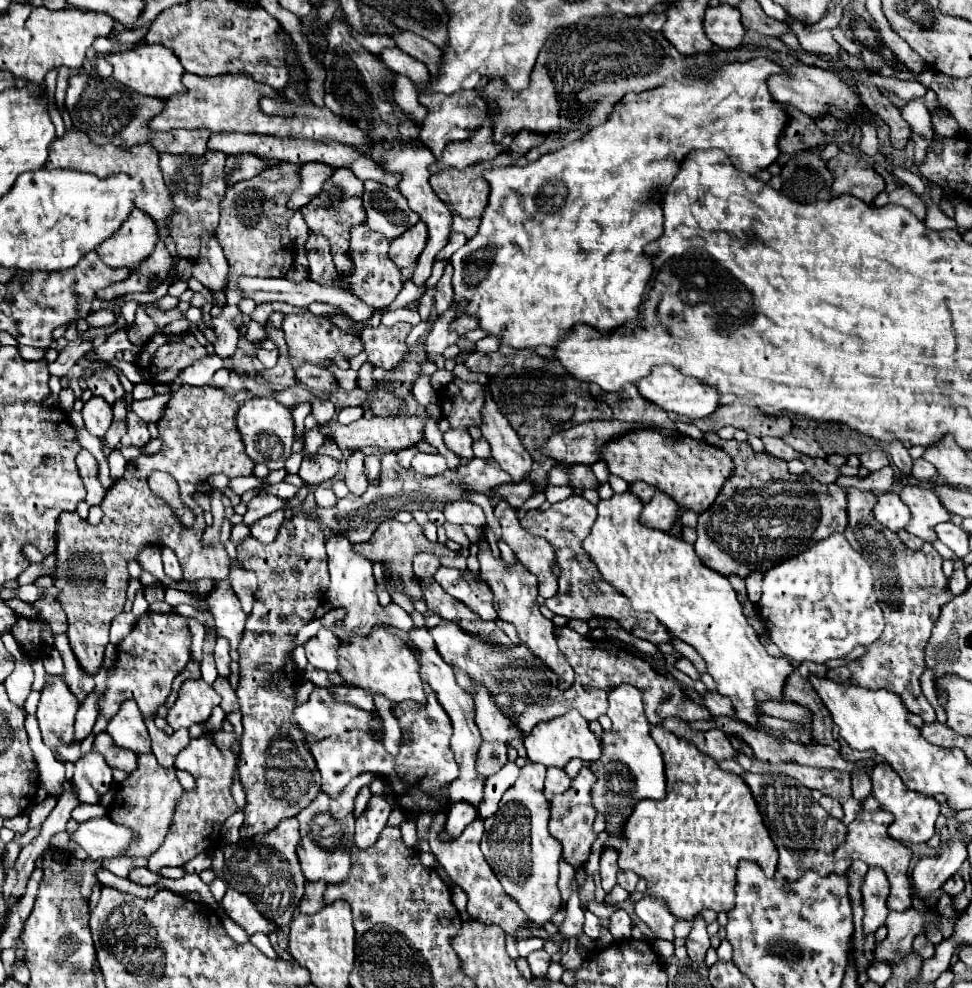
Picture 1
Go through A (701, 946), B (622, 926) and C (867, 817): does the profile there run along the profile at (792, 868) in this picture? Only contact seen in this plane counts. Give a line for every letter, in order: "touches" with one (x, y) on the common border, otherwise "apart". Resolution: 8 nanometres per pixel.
A: apart
B: apart
C: touches (839, 846)

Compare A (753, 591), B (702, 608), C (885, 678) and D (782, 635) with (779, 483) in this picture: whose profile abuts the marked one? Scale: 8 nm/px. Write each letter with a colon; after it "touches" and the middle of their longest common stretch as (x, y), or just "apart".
A: touches (752, 571)
B: touches (706, 565)
C: touches (847, 511)
D: touches (803, 550)

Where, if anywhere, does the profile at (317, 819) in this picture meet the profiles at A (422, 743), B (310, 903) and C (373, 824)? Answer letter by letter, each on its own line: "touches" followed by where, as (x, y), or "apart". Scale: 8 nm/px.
A: touches (354, 777)
B: touches (317, 880)
C: touches (353, 831)

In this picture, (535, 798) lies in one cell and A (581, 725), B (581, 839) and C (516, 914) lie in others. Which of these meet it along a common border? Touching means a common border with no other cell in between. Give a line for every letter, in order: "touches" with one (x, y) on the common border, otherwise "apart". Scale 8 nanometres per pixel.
A: touches (539, 762)
B: touches (550, 831)
C: touches (500, 881)

